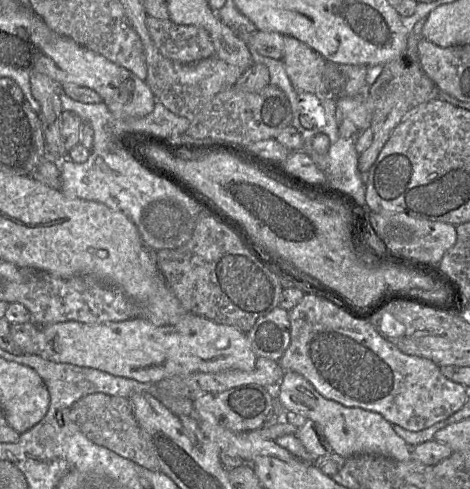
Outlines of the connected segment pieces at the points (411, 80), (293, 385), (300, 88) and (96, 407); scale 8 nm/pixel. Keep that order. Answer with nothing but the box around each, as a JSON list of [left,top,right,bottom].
[[358,49,438,173],[278,372,411,461],[281,36,332,98],[69,393,159,471]]

